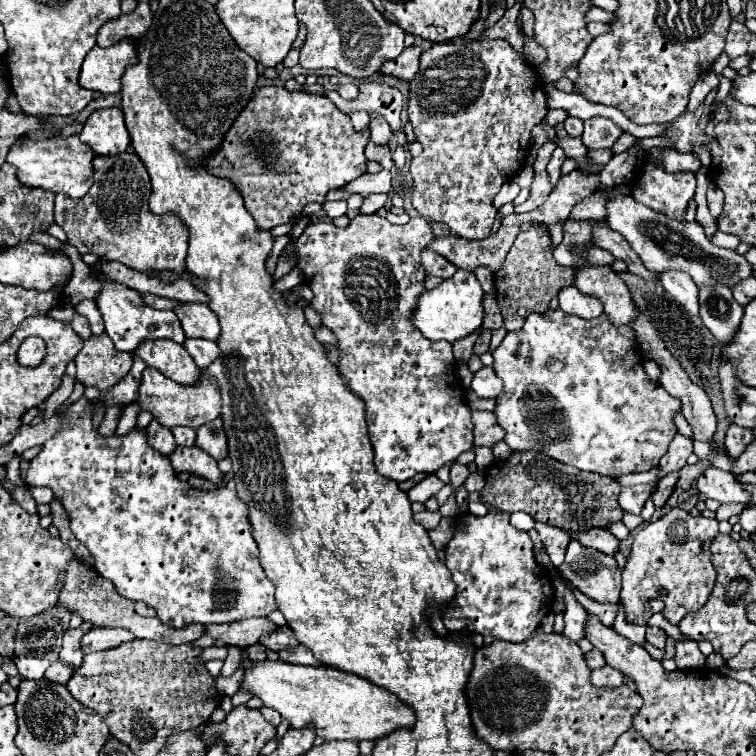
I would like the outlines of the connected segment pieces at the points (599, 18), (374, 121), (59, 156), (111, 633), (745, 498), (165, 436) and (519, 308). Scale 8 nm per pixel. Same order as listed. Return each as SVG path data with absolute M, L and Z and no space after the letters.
M593 6L586 15L586 19L591 22L611 23L614 22L617 17L615 14L607 12L600 7Z
M377 113L371 115L371 125L369 125L369 129L371 129L371 141L373 141L373 143L377 143L377 145L387 145L389 137L391 137L391 127L389 127L389 123L387 123L381 115L377 115Z
M71 135L67 139L47 139L39 143L19 137L7 153L7 163L19 169L19 181L27 187L41 187L51 193L65 193L73 199L81 199L93 185L93 155L95 153L91 147L79 141L79 135Z
M93 627L87 635L83 635L83 653L103 651L119 647L125 641L133 641L135 635L127 629L113 629L113 627Z
M709 467L699 477L699 491L719 503L741 503L745 507L751 503L751 493L739 485L735 475L715 467Z
M151 421L149 427L145 429L145 433L147 433L147 443L149 443L155 451L159 451L163 457L169 457L169 455L175 451L177 445L175 445L173 433L167 431L165 427L159 427L159 423Z
M533 225L529 231L519 233L511 251L507 253L505 265L495 273L495 297L501 307L507 331L517 331L531 313L545 313L551 299L565 287L573 285L573 267L559 267L551 253L551 239L545 225Z

